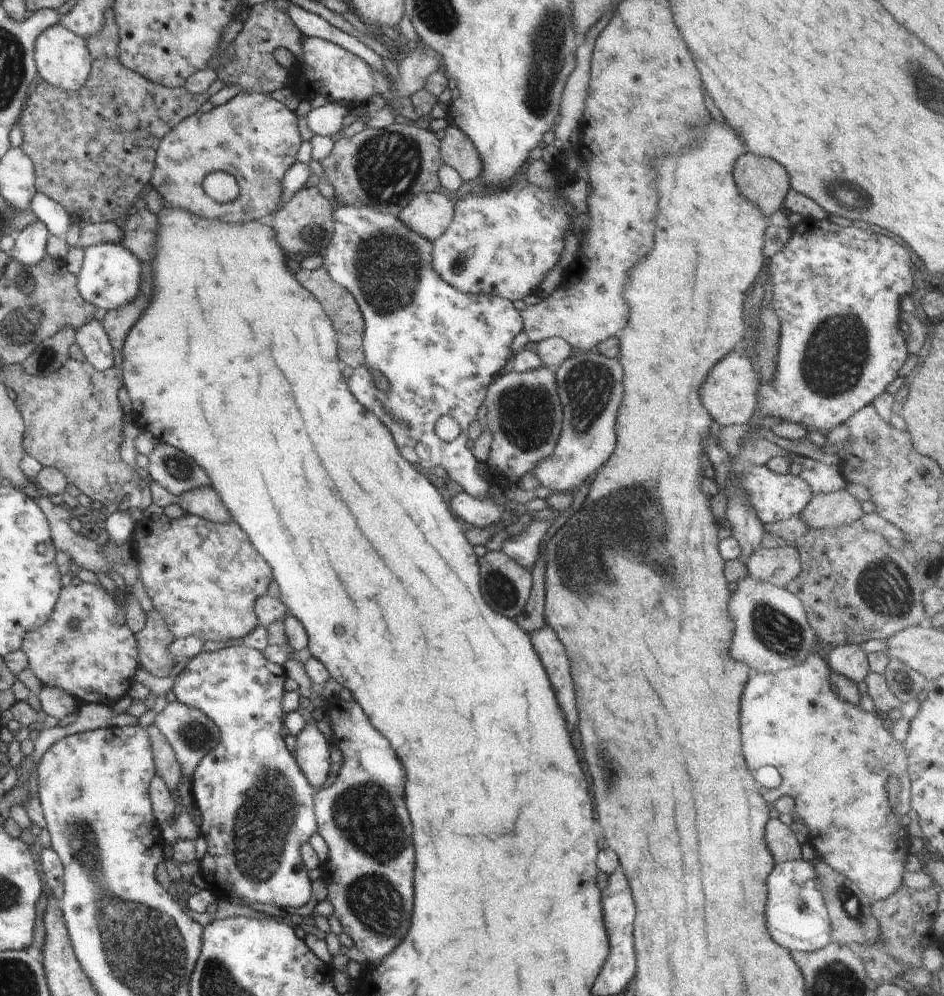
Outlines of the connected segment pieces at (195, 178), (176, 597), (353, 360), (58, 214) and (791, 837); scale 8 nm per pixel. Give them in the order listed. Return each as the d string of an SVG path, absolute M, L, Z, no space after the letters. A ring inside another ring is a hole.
M242 91L223 105L213 106L205 112L198 110L181 120L159 142L150 179L151 187L160 192L163 200L175 209L184 208L210 220L222 220L226 223L268 221L285 202L281 182L286 171L297 162L296 153L303 142L298 121L295 111L291 111L271 95L260 92ZM214 171L227 172L237 180L239 193L233 201L217 203L204 192L204 177Z
M188 513L179 519L160 515L152 520L144 516L136 522L129 546L135 555L139 579L149 594L152 608L162 615L174 638L196 635L204 642L226 642L244 638L259 625L255 602L268 595L268 586L273 580L272 570L234 519L215 523Z
M324 267L315 270L300 269L295 274L296 280L310 290L314 296L321 302L322 308L329 316L333 327L337 334L337 349L340 354L340 360L346 362L346 366L350 368L358 368L365 363L365 356L363 351L363 332L364 321L361 310L357 305L356 299L350 294L347 288L335 283L332 277L327 273Z
M36 192L30 201L29 208L37 216L37 220L46 225L50 235L64 238L68 232L68 226L74 223L61 203L57 203L41 192Z
M770 818L770 822L766 824L766 844L774 856L774 862L783 863L802 858L801 844L798 843L794 831L778 818Z

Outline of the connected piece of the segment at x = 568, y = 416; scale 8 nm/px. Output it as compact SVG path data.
M582 351L569 356L554 370L557 393L563 410L562 428L557 445L550 458L540 461L533 471L541 486L551 488L553 492L573 492L586 480L591 480L592 472L598 470L614 452L616 446L616 414L622 402L622 366L618 360L610 360L595 351Z

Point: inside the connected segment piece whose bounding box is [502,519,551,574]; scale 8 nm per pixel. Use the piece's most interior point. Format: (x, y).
(523, 546)

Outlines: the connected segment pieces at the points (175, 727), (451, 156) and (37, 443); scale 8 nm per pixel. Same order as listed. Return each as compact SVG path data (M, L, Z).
M174 701L166 704L166 707L156 716L154 724L160 729L160 732L166 737L166 740L170 743L170 746L175 752L175 757L181 766L181 776L183 782L183 776L192 776L196 770L197 764L211 751L221 739L219 728L205 716L203 712L190 708L181 702Z
M452 125L444 131L444 138L439 144L444 164L454 168L464 182L476 180L481 174L482 163L472 141Z
M150 278L142 280L144 288L138 298L121 309L101 314L104 330L112 337L112 368L97 371L86 361L69 358L56 372L45 377L24 372L18 363L5 365L2 370L5 386L16 392L17 409L24 419L23 446L26 453L43 467L60 469L68 483L74 484L90 500L98 502L116 500L120 486L140 480L136 469L120 458L120 446L124 442L124 412L118 402L118 390L122 388L122 349L130 329L137 324L152 298Z

